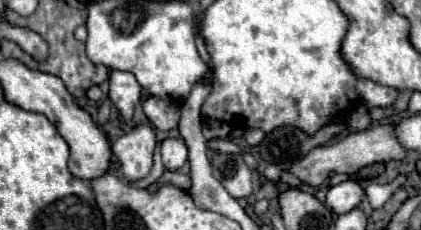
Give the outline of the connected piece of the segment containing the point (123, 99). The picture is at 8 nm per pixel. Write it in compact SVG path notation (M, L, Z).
M111 71L108 95L115 107L123 113L123 119L129 121L133 115L133 107L141 101L141 85L137 83L133 73Z

